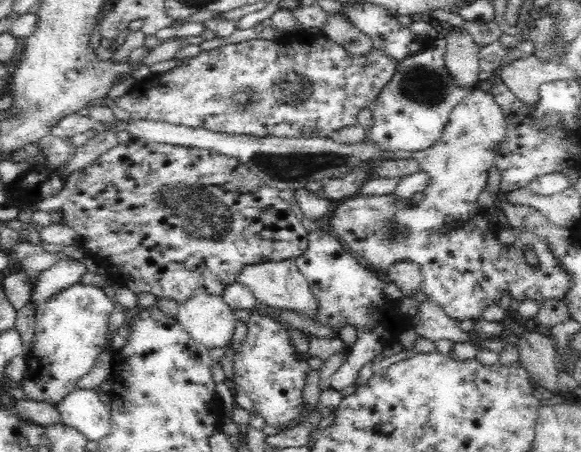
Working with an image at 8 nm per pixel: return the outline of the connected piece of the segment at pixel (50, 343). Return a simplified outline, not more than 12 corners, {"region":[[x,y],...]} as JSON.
{"region":[[78,282],[36,305],[18,382],[57,405],[108,345],[116,304]]}

